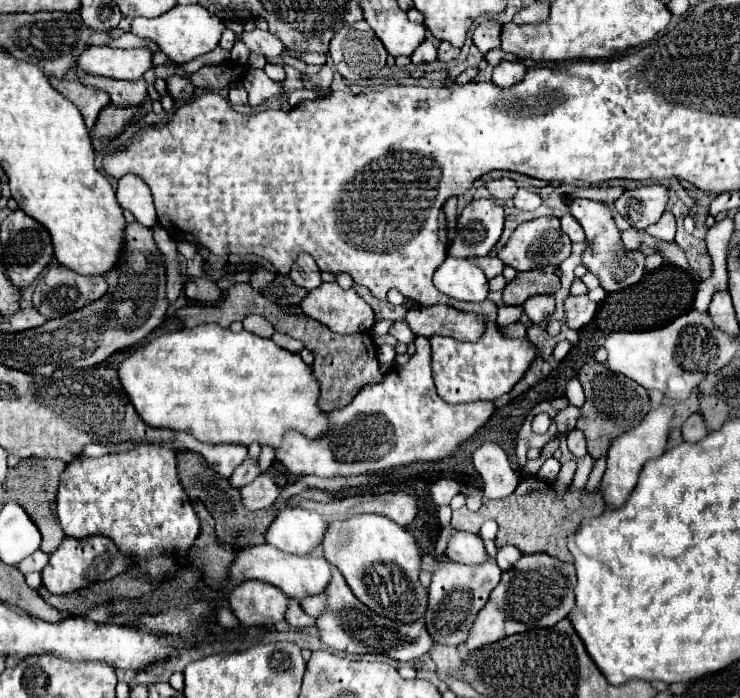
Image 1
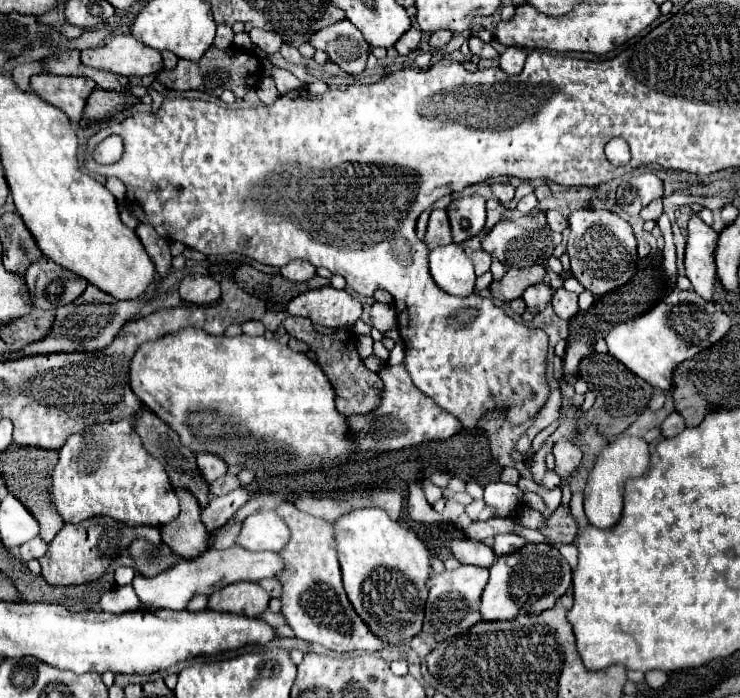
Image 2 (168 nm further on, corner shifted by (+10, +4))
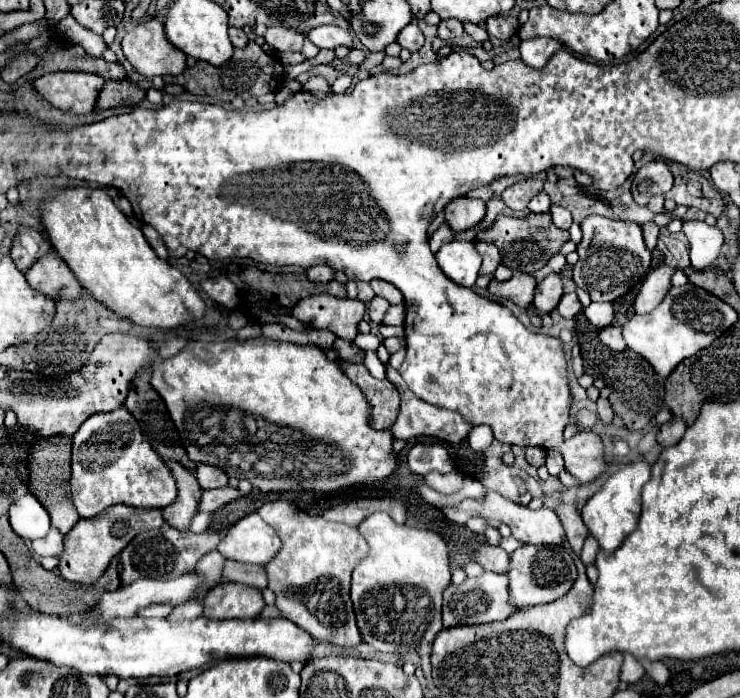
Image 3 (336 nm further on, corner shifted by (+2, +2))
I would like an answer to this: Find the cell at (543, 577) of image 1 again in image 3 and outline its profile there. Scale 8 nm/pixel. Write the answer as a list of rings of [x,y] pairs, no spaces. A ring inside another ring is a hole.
[[[522,545],[510,555],[510,597],[508,603],[518,609],[528,609],[534,605],[556,601],[570,591],[576,581],[576,563],[574,555],[560,545]]]

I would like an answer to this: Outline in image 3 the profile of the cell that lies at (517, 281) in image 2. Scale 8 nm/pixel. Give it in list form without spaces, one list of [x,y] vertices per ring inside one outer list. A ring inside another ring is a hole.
[[[522,273],[522,275],[514,275],[512,279],[500,283],[500,281],[492,281],[488,285],[488,291],[496,297],[504,297],[510,299],[512,303],[516,303],[518,307],[528,307],[532,303],[534,297],[534,289],[536,289],[536,277]]]

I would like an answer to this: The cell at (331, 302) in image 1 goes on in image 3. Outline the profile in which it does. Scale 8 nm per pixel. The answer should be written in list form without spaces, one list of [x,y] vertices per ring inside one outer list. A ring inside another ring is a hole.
[[[328,293],[310,295],[300,299],[292,309],[298,321],[310,323],[316,329],[330,329],[336,337],[354,341],[358,335],[358,323],[364,319],[364,303],[358,299],[340,299]]]

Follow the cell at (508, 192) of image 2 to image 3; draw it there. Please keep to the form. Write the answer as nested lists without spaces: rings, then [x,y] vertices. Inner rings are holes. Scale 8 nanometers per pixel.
[[[524,179],[524,181],[518,181],[516,185],[512,185],[512,187],[502,191],[502,201],[512,211],[524,211],[528,207],[528,201],[542,191],[542,185],[544,185],[542,179]]]

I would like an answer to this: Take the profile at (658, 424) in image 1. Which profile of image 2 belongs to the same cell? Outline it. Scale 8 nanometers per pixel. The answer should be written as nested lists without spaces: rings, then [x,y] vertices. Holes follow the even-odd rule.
[[[622,435],[602,449],[584,489],[584,513],[594,527],[608,529],[618,523],[624,507],[624,485],[628,479],[640,477],[648,469],[648,463],[650,463],[648,443],[642,437]]]

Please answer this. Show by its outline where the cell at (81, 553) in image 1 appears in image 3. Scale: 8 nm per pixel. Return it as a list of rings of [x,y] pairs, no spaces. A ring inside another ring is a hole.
[[[126,505],[108,507],[104,513],[92,519],[80,519],[72,531],[64,537],[64,551],[58,557],[58,573],[66,581],[94,583],[108,569],[110,561],[142,531],[160,529],[164,525],[160,509],[132,509]]]

